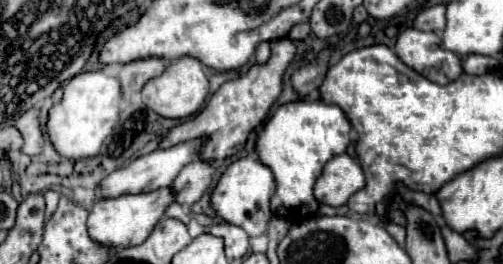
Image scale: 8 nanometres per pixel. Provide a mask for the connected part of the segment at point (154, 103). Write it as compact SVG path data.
M190 55L168 63L164 73L150 79L142 89L144 105L148 109L160 113L162 117L172 117L172 119L182 119L182 117L194 115L202 107L206 95L208 95L208 79L202 71L200 61L196 57L190 57Z

